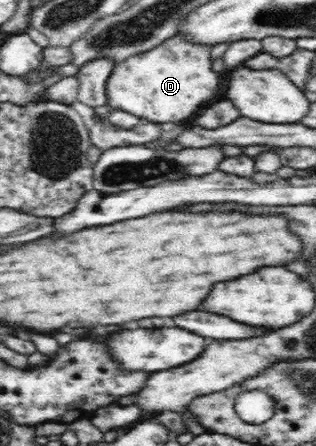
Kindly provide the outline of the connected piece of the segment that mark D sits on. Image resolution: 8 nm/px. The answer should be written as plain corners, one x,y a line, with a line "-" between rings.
179,32
152,50
131,56
128,62
114,66
108,77
105,93
110,106
150,122
182,122
190,118
226,88
222,74
214,72
214,45
190,41

